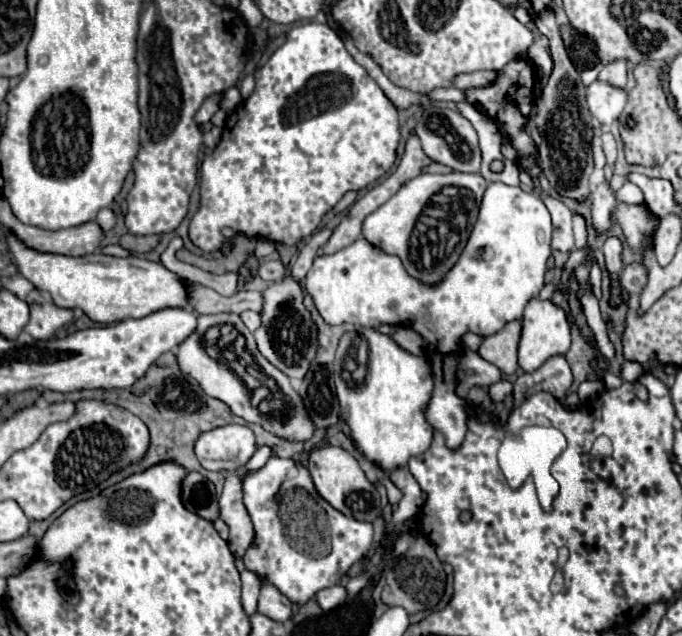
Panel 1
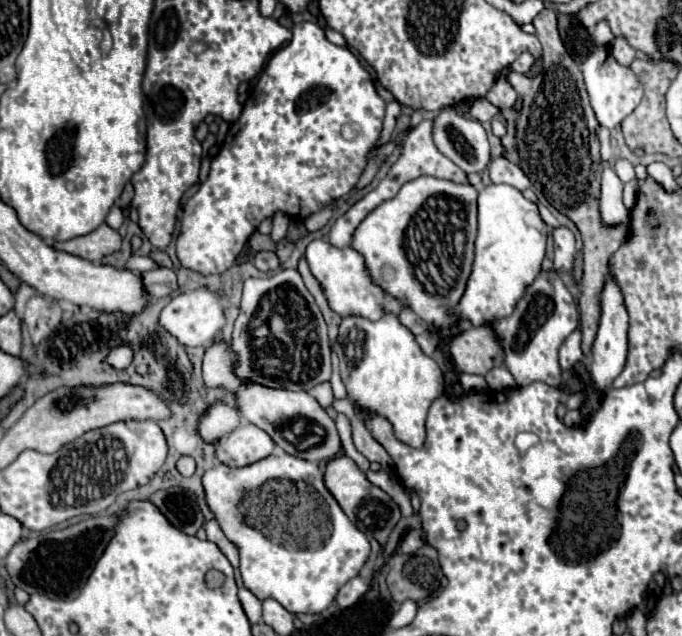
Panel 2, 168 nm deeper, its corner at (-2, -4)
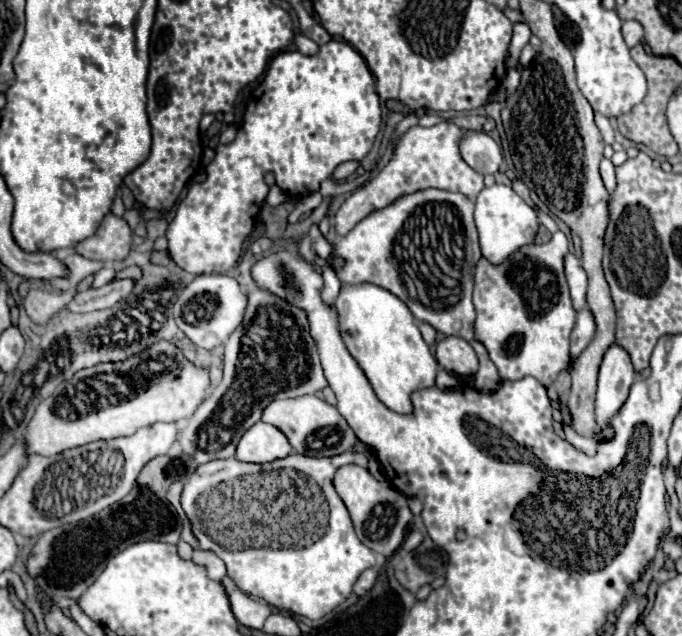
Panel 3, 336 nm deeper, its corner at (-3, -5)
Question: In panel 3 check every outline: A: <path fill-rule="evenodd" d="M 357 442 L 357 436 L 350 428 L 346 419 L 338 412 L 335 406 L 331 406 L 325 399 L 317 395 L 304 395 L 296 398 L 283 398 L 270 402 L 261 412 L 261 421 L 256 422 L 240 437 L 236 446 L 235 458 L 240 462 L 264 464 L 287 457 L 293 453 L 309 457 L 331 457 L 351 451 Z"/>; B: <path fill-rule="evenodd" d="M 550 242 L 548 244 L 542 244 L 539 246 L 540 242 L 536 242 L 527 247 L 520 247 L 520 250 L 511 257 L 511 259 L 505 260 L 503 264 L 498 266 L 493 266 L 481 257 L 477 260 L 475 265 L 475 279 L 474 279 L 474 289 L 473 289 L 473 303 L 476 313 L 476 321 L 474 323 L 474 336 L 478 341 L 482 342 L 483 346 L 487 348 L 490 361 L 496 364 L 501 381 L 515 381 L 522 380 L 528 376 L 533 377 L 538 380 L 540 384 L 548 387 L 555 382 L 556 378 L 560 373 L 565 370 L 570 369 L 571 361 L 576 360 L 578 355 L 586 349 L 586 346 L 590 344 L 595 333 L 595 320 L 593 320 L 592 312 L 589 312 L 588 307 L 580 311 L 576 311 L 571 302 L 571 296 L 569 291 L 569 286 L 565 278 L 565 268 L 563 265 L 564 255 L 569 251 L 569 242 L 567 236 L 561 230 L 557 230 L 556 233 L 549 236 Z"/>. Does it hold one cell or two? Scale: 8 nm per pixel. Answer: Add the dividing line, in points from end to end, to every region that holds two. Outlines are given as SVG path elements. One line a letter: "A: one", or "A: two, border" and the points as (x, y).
A: two, border (260, 421), (271, 423), (286, 438), (293, 452)
B: two, border (577, 311), (575, 323), (568, 339), (568, 352), (571, 360)

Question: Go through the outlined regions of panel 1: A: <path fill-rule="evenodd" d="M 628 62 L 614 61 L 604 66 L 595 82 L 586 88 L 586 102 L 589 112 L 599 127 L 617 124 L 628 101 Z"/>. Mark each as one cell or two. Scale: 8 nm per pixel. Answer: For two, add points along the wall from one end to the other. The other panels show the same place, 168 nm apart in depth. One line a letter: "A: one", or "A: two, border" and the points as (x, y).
A: two, border (597, 80), (599, 79), (611, 86), (626, 90)

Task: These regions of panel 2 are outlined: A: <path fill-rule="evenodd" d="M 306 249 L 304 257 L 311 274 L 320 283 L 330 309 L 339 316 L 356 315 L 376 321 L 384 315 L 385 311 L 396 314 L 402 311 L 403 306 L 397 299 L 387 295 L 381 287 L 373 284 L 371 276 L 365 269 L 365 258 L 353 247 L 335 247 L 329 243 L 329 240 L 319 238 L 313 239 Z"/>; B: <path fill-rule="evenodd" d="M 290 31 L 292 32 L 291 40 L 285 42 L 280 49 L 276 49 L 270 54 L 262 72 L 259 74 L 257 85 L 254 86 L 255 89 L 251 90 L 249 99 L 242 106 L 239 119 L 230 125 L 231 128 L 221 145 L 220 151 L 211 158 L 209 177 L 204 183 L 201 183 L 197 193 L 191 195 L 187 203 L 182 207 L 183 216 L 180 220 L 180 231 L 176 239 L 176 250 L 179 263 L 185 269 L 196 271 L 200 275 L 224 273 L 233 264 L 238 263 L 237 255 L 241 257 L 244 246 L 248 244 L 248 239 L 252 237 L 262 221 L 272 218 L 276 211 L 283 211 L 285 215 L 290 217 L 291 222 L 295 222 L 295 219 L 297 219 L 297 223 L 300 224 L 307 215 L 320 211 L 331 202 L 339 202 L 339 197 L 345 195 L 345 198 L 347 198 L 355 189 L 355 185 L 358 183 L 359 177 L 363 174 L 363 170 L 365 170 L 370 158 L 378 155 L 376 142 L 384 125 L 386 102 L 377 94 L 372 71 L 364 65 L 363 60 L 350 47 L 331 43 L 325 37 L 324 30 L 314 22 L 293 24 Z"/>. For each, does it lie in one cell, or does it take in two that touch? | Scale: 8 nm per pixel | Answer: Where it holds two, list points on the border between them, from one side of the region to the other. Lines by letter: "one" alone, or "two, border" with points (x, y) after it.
A: one
B: one

